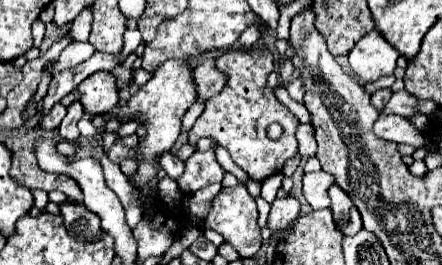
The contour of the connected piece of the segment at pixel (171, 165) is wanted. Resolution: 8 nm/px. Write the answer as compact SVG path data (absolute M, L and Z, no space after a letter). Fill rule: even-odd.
M167 152L167 156L163 156L161 168L167 172L167 176L171 180L179 180L181 174L183 174L183 162L175 154L171 154L171 152Z

